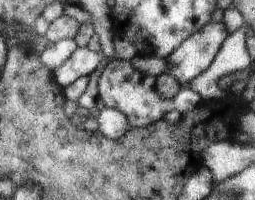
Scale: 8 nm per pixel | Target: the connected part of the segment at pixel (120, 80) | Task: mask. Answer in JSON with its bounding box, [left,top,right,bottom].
[98,60,201,128]

